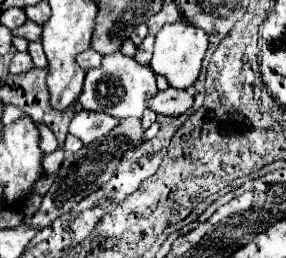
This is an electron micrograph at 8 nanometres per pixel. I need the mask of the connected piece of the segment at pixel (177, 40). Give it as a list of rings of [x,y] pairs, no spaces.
[[[178,20],[174,24],[164,24],[160,32],[156,34],[156,44],[154,44],[154,56],[150,60],[150,66],[156,74],[162,74],[170,86],[174,88],[188,88],[194,84],[194,80],[200,74],[200,64],[202,58],[208,50],[208,36],[202,28],[188,24],[184,20]]]

